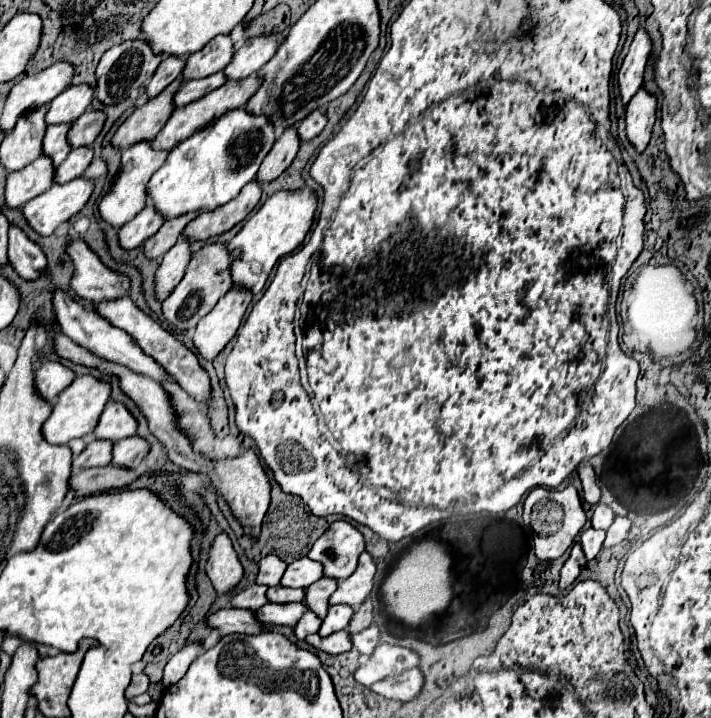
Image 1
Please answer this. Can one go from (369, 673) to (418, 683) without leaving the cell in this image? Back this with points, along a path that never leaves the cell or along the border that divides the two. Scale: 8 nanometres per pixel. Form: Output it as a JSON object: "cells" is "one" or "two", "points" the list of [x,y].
{"cells":"two","points":[[370,687],[372,684],[380,682],[380,680],[419,668]]}

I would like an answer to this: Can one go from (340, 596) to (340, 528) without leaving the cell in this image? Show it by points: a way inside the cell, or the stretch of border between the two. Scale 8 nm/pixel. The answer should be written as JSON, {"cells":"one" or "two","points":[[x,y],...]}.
{"cells":"two","points":[[338,581],[346,579],[348,576],[351,576],[356,571],[356,568],[358,568],[360,556],[366,551]]}

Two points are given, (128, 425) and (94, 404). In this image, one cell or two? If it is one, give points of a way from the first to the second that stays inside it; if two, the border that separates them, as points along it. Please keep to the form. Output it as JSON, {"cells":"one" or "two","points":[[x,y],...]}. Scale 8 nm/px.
{"cells":"two","points":[[92,436],[108,400],[111,399]]}

